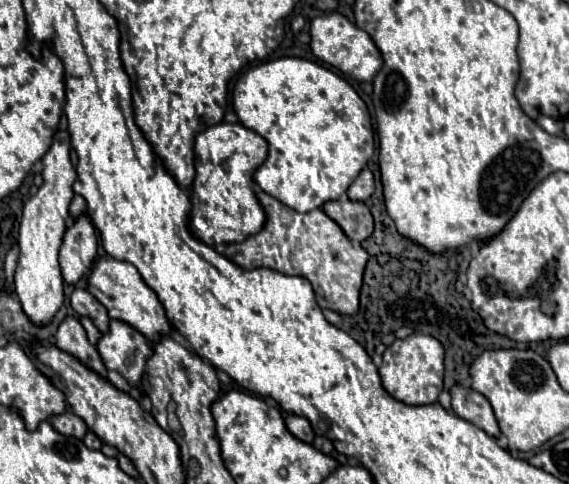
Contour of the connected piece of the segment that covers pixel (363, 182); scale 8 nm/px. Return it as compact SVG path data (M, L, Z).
M362 169L362 173L350 185L348 197L352 201L366 201L372 193L374 193L374 177L372 177L370 169Z

